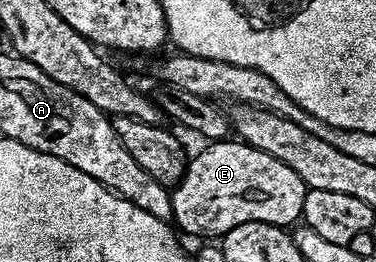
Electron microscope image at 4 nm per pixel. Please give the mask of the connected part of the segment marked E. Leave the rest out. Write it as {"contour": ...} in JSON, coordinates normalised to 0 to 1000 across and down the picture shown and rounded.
{"contour":[[[633,531],[569,534],[545,561],[500,611],[489,676],[455,737],[457,840],[487,889],[492,882],[513,897],[535,889],[588,905],[641,855],[710,851],[766,870],[777,863],[774,851],[787,855],[803,832],[814,706],[779,645],[766,641],[739,603]]]}

